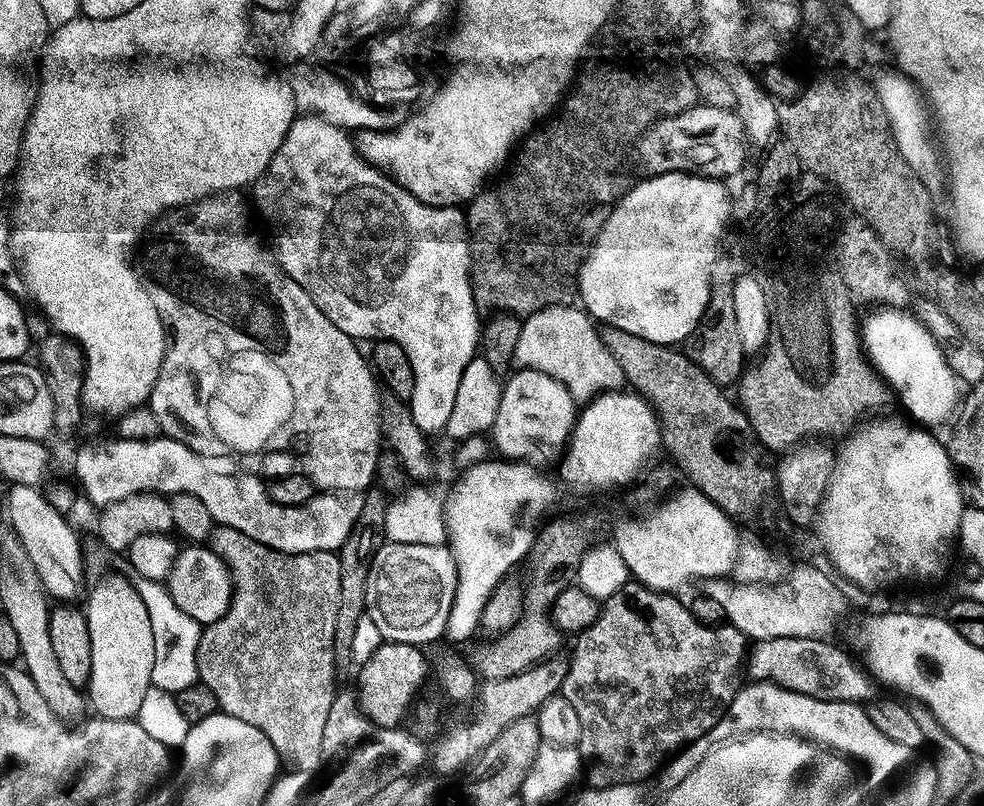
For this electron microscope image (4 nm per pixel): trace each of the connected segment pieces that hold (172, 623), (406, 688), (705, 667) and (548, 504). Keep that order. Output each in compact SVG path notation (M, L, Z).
M137 579L136 592L140 595L150 616L150 630L154 636L154 668L152 670L152 687L175 694L180 690L197 683L196 650L200 641L202 626L194 622L188 614L182 614L178 606L174 606L168 589L161 581Z
M383 641L370 658L357 669L358 676L354 691L357 695L357 707L364 717L382 728L397 727L405 712L415 701L414 694L419 690L426 676L428 662L417 645Z
M629 582L610 597L605 598L599 605L594 622L583 628L575 637L576 645L567 657L568 669L564 681L560 686L559 695L566 698L566 702L574 708L574 714L578 718L580 733L576 739L580 758L583 761L583 775L596 788L608 788L604 790L628 790L631 784L640 784L648 780L656 772L656 767L663 762L667 756L675 757L677 753L693 744L701 741L708 735L709 730L721 720L725 719L728 706L738 691L736 675L741 675L742 663L746 658L746 638L730 623L720 622L715 626L703 624L696 621L688 609L684 600L679 600L679 595L666 592L655 592L644 584Z
M487 458L481 461L478 464L474 464L463 469L464 477L457 482L456 485L452 488L452 493L445 495L443 497L444 502L444 516L445 516L445 530L447 532L447 543L450 545L452 550L452 557L456 563L456 593L454 594L454 600L452 602L452 609L448 614L448 625L446 627L446 636L447 639L452 640L466 640L468 639L472 631L476 630L479 627L480 620L483 608L487 603L487 600L490 599L492 592L496 587L499 586L500 582L509 575L508 572L512 568L512 564L516 564L527 557L528 552L531 550L533 542L535 542L536 534L540 531L542 525L549 519L552 507L556 504L556 488L543 476L543 471L537 470L533 465L530 464L521 464L519 462L509 462L503 458Z

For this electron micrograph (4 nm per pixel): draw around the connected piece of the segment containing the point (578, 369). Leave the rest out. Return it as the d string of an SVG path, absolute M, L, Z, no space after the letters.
M557 302L523 317L515 363L520 368L538 370L562 384L576 402L596 399L602 392L619 389L622 377L618 364L602 346L597 327L583 307Z

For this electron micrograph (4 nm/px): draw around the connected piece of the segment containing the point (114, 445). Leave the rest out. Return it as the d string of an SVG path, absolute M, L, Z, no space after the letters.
M161 435L155 440L115 439L105 444L84 444L76 452L76 476L92 504L107 506L139 492L156 492L167 498L190 494L206 505L206 510L210 510L217 525L233 527L254 542L264 543L267 548L279 552L336 552L342 542L346 542L354 522L358 522L358 514L362 514L364 498L360 494L317 494L302 506L278 506L278 502L270 498L263 479L260 481L256 476L243 476L240 472L223 472L216 468L217 461L213 457L198 454L171 436Z

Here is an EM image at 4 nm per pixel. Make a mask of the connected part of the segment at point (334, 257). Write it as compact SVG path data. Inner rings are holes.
M300 114L293 120L282 146L278 146L278 154L274 154L270 166L266 166L266 170L256 180L254 191L257 210L266 219L272 220L273 226L276 227L274 251L280 264L291 276L302 278L304 288L318 306L318 310L322 310L322 314L326 314L326 318L330 318L330 322L334 322L334 326L338 326L342 334L360 342L364 339L368 339L368 342L393 340L398 342L398 346L402 346L402 350L406 350L410 366L414 370L414 394L410 401L414 422L425 434L443 433L448 427L450 409L454 406L454 394L458 392L458 378L462 378L462 370L466 370L468 363L477 355L482 327L474 287L474 248L470 243L465 213L456 206L434 208L430 204L423 204L418 198L411 196L402 185L396 183L387 172L381 172L369 160L365 160L356 148L355 139L345 129L315 114Z

